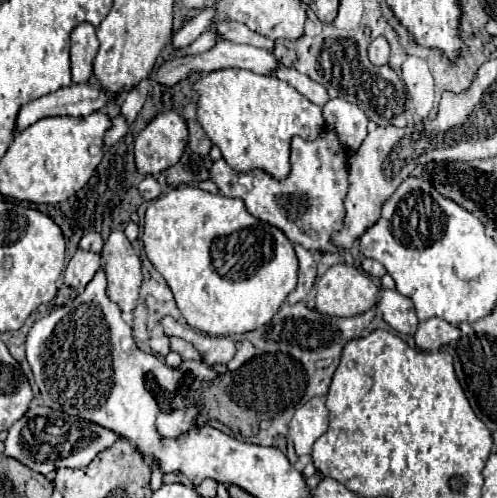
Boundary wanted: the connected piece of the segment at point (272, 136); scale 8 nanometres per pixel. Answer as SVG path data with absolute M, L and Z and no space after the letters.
M227 67L201 73L193 83L193 89L199 93L197 121L211 143L221 149L229 167L237 173L263 169L277 179L287 177L291 137L299 135L303 139L315 139L325 125L319 105L311 103L291 85L271 75Z

